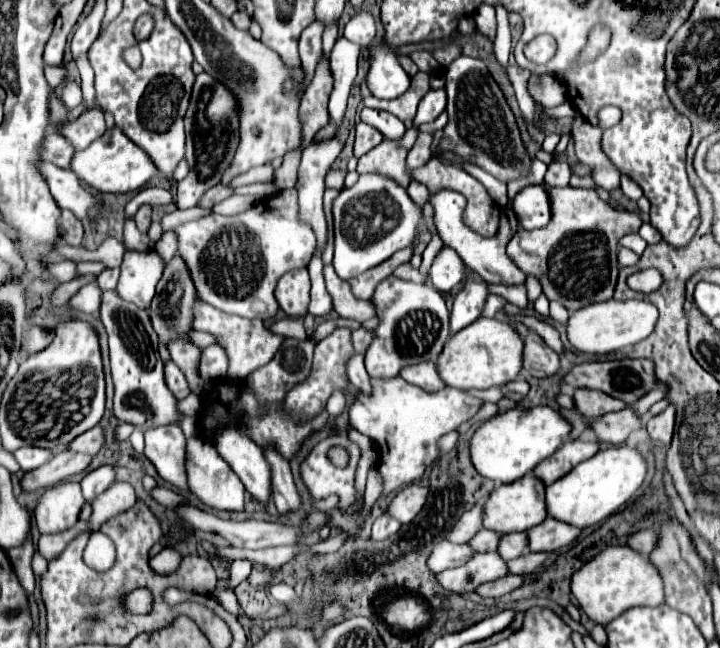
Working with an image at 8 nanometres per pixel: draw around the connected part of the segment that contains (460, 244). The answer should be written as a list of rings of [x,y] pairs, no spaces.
[[[456,191],[432,193],[430,195],[430,201],[434,205],[434,221],[436,221],[436,229],[438,229],[440,239],[444,241],[444,245],[452,247],[462,257],[462,261],[466,263],[466,267],[478,271],[488,283],[494,283],[494,285],[524,285],[526,283],[526,275],[506,255],[506,245],[514,237],[514,233],[518,231],[518,223],[514,219],[512,211],[506,209],[502,213],[500,227],[496,231],[496,237],[486,237],[484,239],[482,235],[476,235],[472,229],[464,227],[462,211],[464,211],[466,199],[460,193],[456,193]]]

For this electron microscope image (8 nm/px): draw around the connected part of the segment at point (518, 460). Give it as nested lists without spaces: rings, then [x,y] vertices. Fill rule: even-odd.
[[[550,407],[510,409],[482,423],[470,439],[470,459],[480,475],[494,483],[512,483],[548,459],[570,433],[570,423]]]

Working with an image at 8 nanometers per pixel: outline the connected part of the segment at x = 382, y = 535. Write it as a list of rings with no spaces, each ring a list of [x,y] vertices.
[[[382,513],[372,525],[372,539],[386,539],[400,529],[400,521],[394,519],[390,513]]]

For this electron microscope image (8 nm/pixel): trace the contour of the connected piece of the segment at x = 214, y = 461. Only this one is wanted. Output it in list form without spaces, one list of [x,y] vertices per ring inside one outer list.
[[[202,437],[186,439],[186,477],[190,491],[214,509],[242,511],[244,509],[244,485],[230,465],[216,453],[214,443]]]

